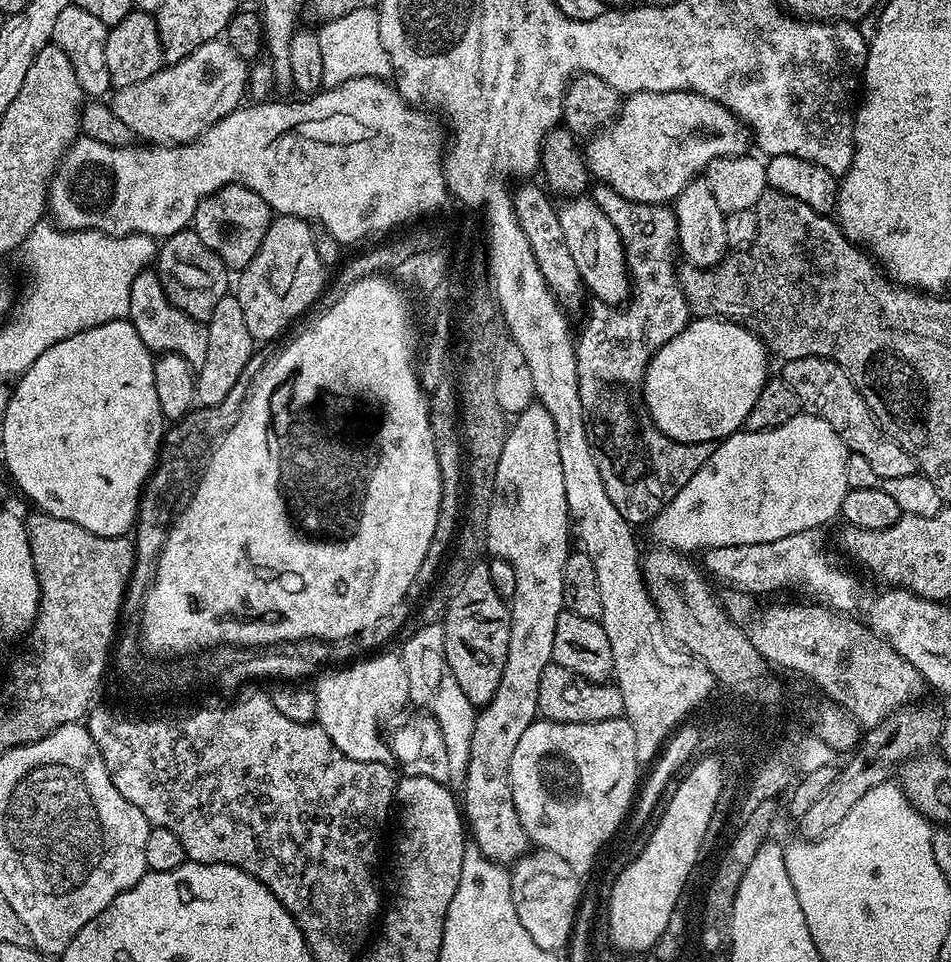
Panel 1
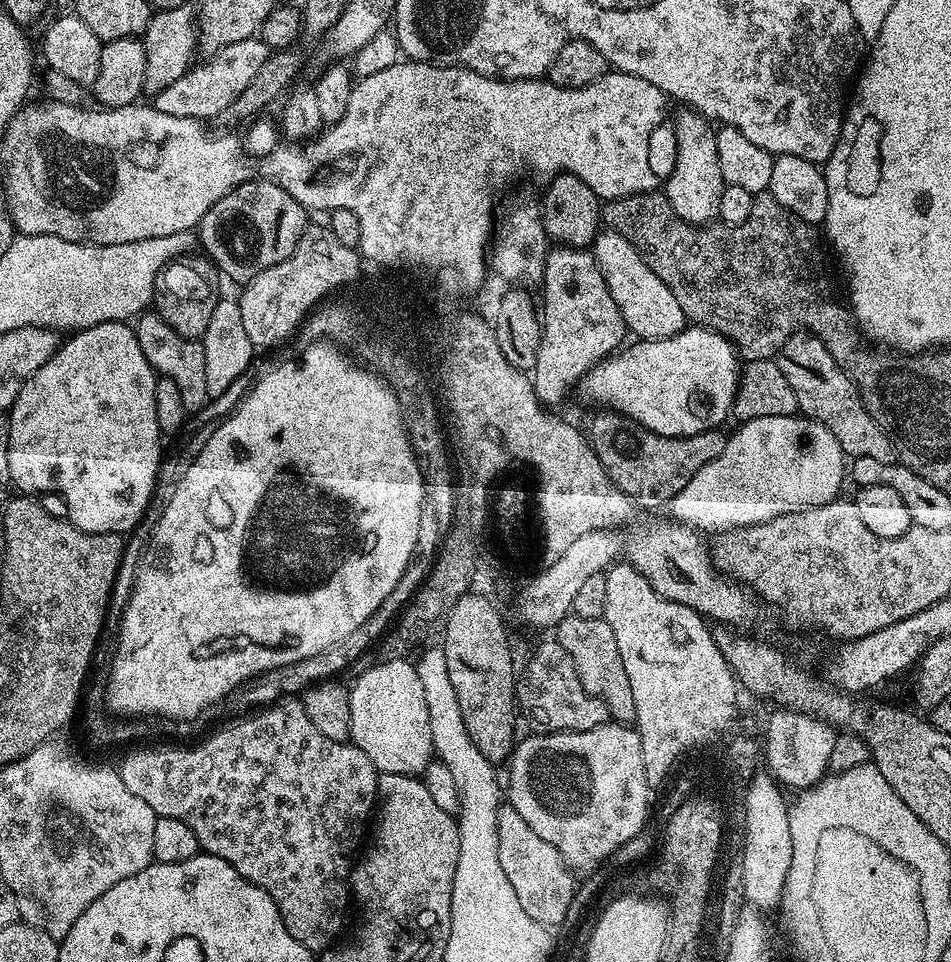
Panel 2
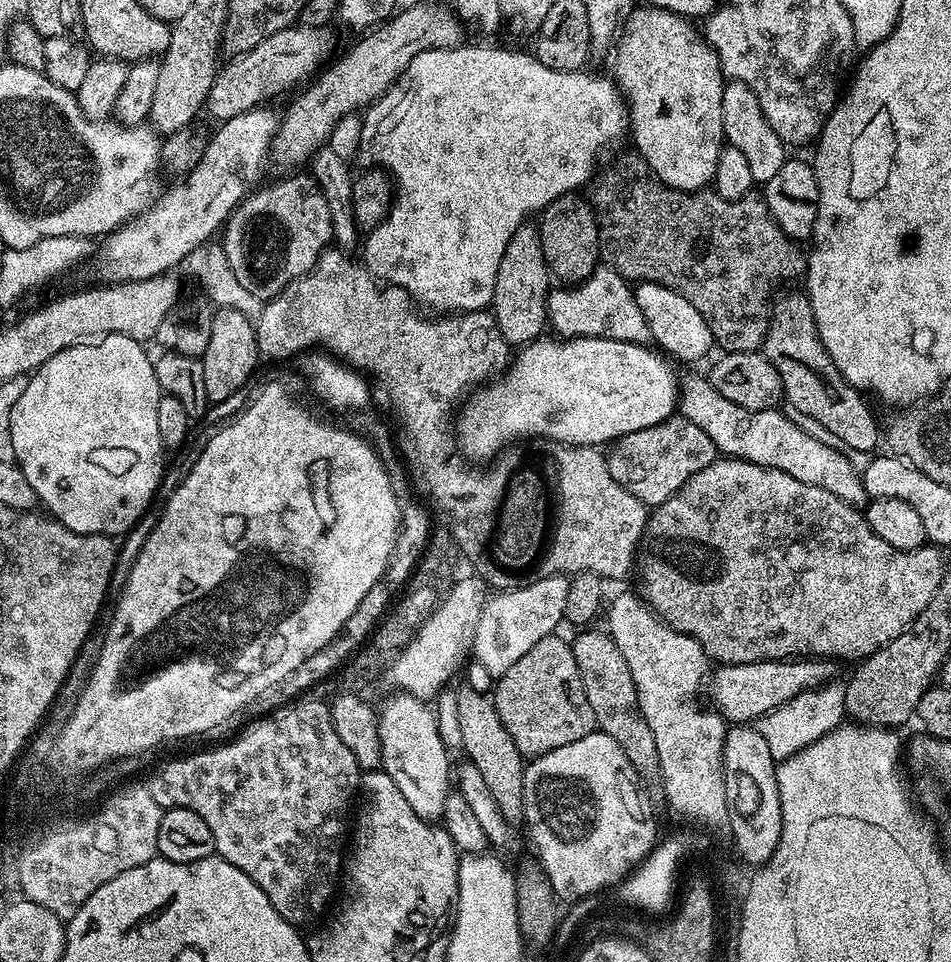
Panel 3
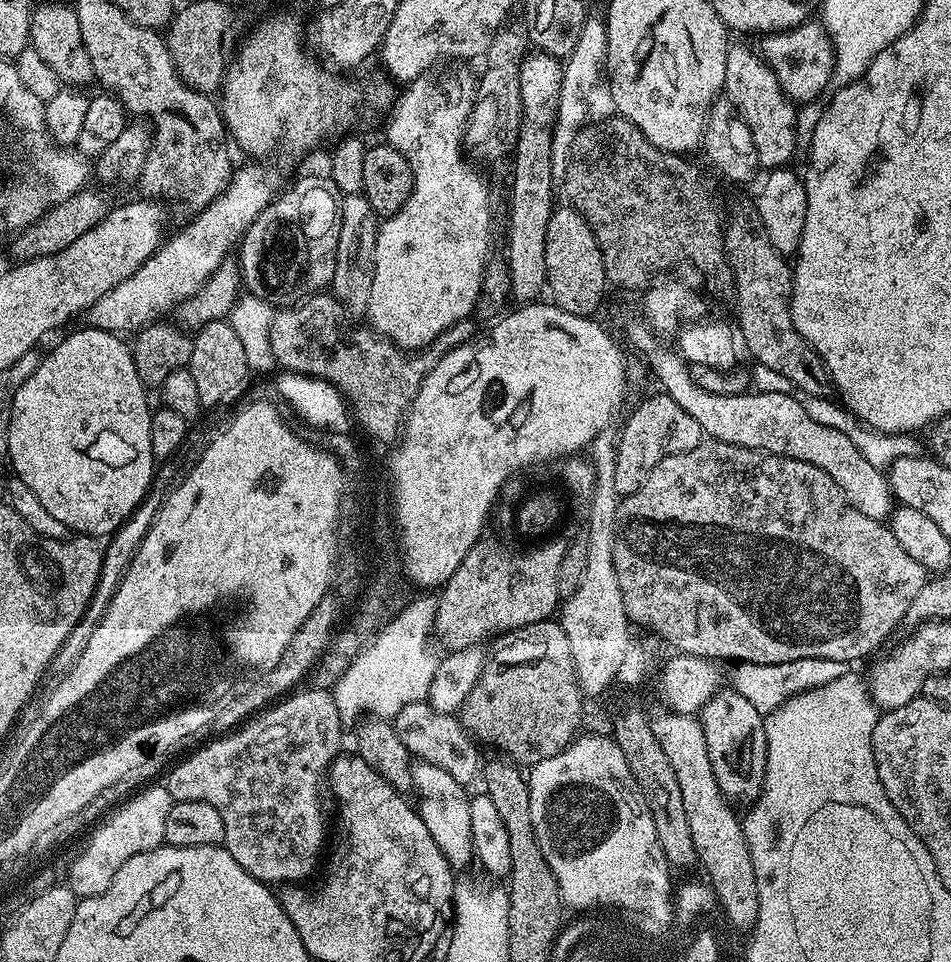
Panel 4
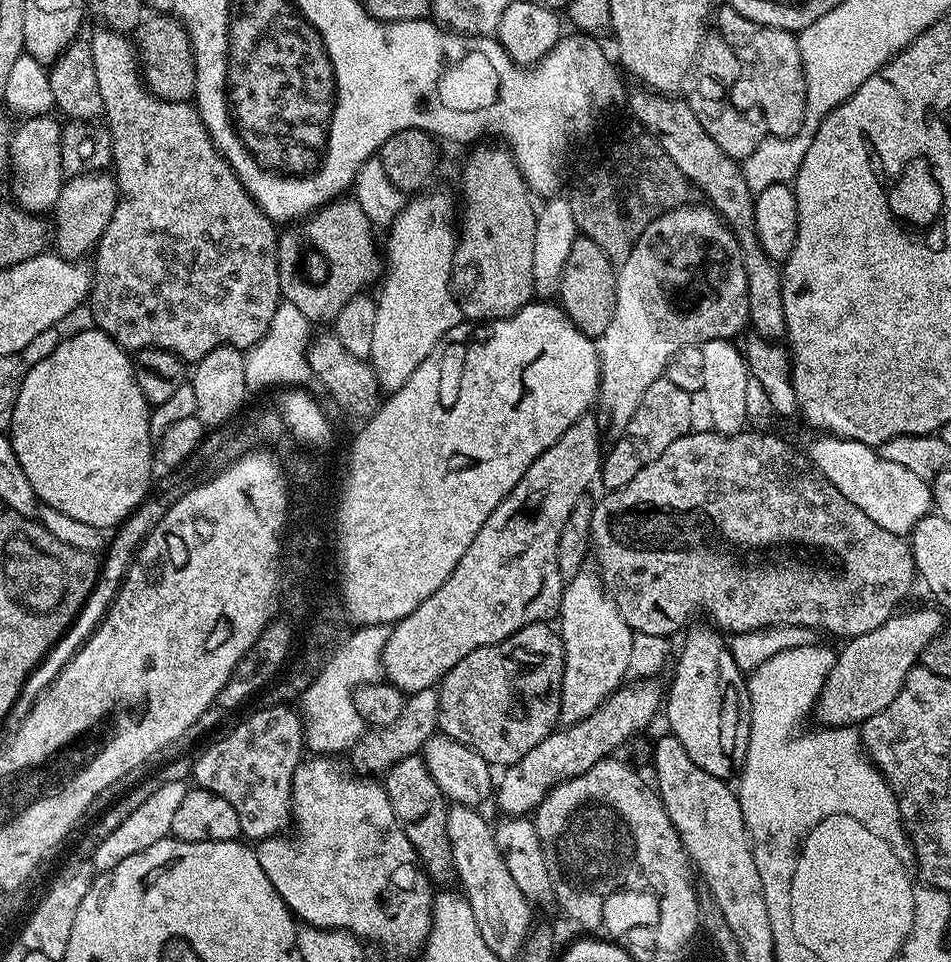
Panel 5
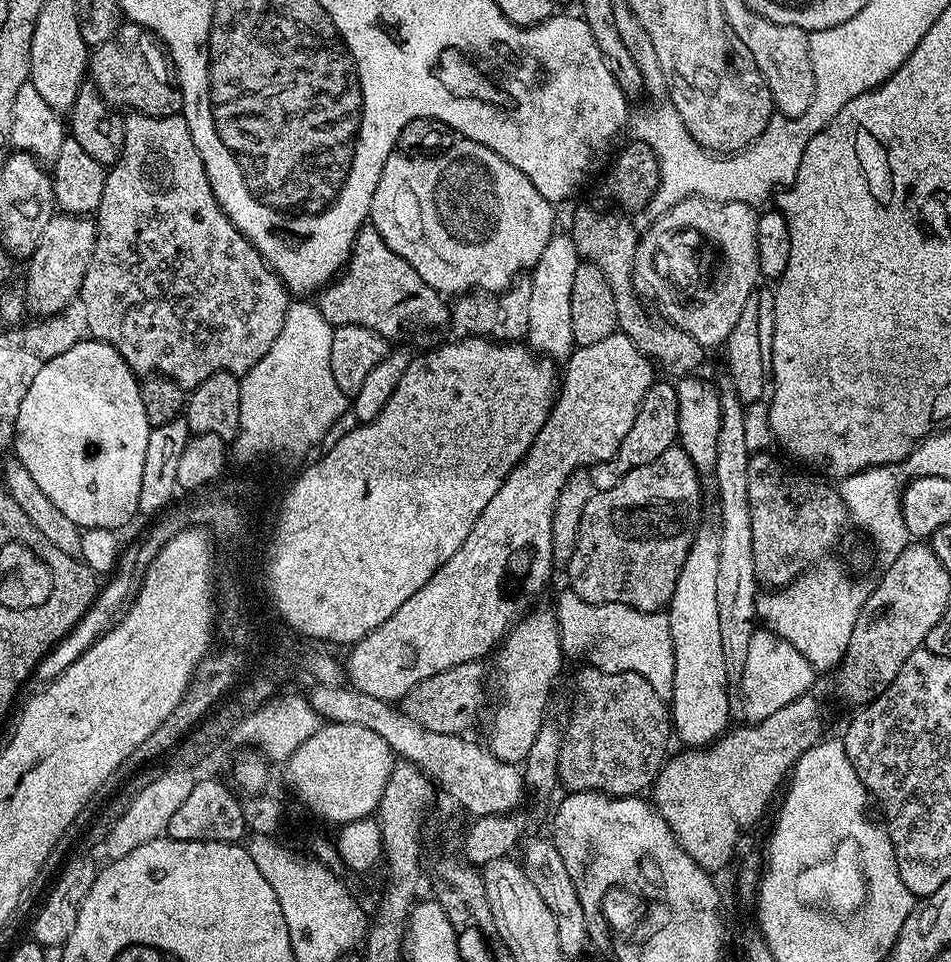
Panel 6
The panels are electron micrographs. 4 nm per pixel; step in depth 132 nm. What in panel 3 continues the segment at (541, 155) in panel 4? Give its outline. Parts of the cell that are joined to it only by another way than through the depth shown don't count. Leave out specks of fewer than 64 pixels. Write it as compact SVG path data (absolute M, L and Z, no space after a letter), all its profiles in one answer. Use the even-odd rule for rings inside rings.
M525 222L514 230L510 242L506 242L506 254L502 254L502 262L498 265L498 282L494 282L490 305L498 330L509 345L523 345L545 329L550 291L548 280L550 281L550 273L542 254L540 229L535 223Z

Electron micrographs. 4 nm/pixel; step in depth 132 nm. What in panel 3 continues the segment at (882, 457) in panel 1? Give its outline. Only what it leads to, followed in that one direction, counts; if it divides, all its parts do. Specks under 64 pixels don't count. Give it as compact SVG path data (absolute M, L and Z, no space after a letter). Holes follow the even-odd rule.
M800 291L779 296L775 297L770 308L762 351L782 378L786 400L789 400L802 415L817 420L829 432L829 437L837 436L832 438L841 445L849 444L860 452L871 453L871 448L879 440L881 443L881 425L880 428L876 425L867 402L863 400L865 397L861 389L854 387L832 361L814 322L814 310L807 295Z

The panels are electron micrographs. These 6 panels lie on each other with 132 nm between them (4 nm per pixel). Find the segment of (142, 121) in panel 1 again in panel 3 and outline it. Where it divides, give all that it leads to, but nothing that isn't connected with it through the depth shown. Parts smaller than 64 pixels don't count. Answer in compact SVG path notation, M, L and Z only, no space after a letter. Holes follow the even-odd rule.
M293 26L278 30L278 34L270 34L266 42L258 42L254 50L231 57L227 61L229 64L225 68L223 65L217 71L210 86L206 112L217 116L217 121L223 122L251 108L267 105L275 96L280 96L287 88L294 87L299 80L307 81L329 59L327 56L332 52L332 30L328 26Z

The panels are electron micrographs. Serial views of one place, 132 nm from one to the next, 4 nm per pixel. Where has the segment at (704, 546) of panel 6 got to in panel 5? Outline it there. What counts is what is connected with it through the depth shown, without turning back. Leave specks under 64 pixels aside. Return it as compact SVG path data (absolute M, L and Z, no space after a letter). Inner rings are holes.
M692 626L687 629L687 636L688 636L688 641L685 642L684 644L684 649L681 650L680 652L680 657L677 658L676 662L678 664L676 668L676 677L673 678L672 680L672 692L670 688L670 695L667 697L666 700L666 712L668 708L668 716L670 719L672 719L672 728L670 728L671 735L677 736L678 742L682 742L682 746L686 746L686 754L690 754L690 758L694 758L694 762L698 762L698 766L702 766L706 770L706 774L714 774L715 776L721 777L722 780L728 782L731 781L731 776L732 779L743 769L744 766L744 759L746 758L746 745L750 742L750 722L752 721L752 702L751 699L746 698L746 676L743 671L739 671L736 667L736 664L734 662L734 658L729 655L729 641L727 639L722 638L721 633L717 631L715 627L708 627L709 629L707 632L697 632L695 629L696 627Z

